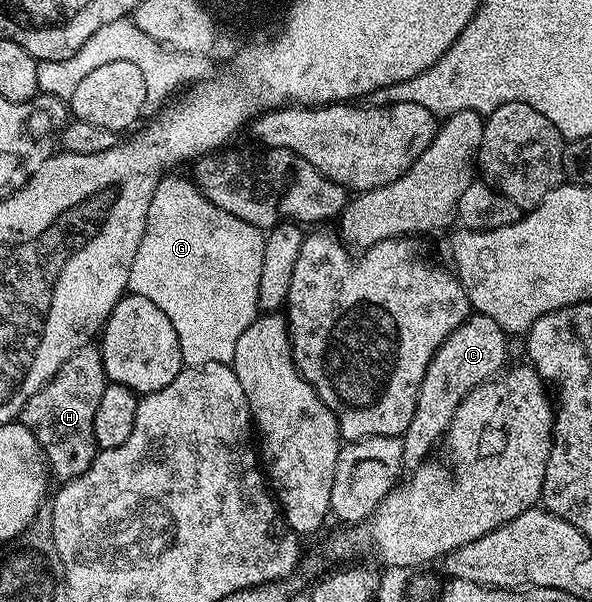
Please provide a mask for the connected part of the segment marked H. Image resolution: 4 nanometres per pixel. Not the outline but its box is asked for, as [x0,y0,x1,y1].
[19,346,106,481]

